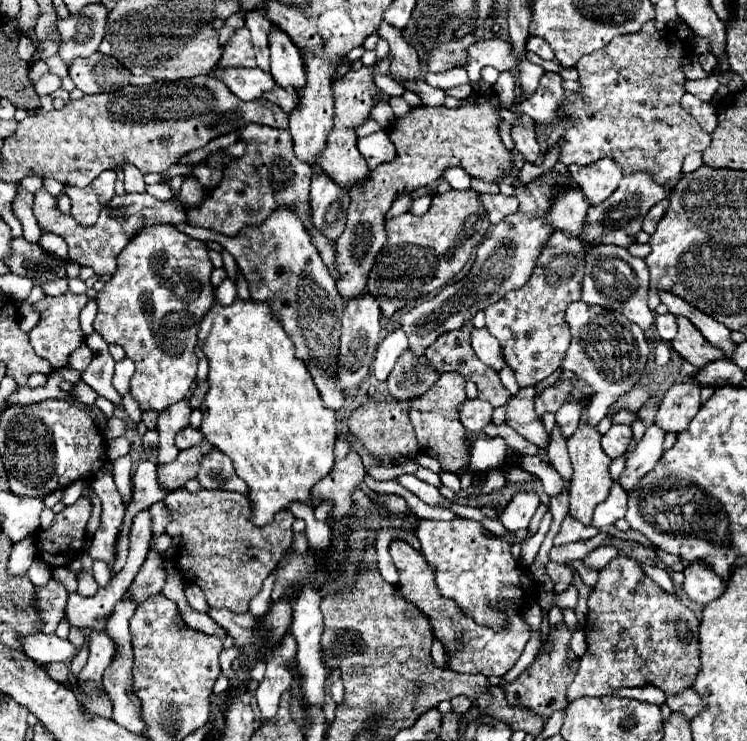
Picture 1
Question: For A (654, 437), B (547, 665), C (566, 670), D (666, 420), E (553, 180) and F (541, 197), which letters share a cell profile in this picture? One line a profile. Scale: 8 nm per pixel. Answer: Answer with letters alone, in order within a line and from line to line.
A
B C
D
E F

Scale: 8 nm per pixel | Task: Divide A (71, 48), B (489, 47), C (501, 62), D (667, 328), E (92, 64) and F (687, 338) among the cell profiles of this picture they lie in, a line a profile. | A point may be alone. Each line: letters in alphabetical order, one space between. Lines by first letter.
A
B C
D
E
F

